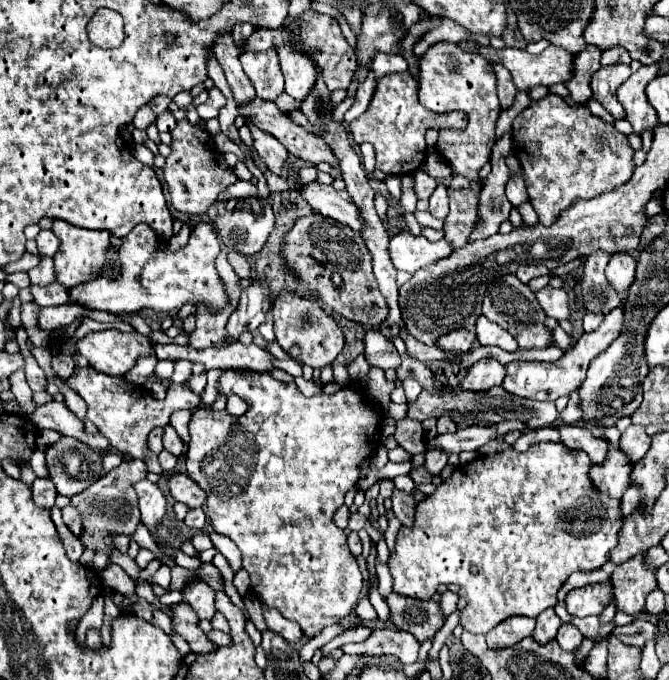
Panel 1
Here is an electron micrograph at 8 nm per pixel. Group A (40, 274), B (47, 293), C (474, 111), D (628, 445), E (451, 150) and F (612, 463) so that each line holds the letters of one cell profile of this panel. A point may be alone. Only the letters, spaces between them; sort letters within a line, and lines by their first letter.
A
B
C E
D
F

